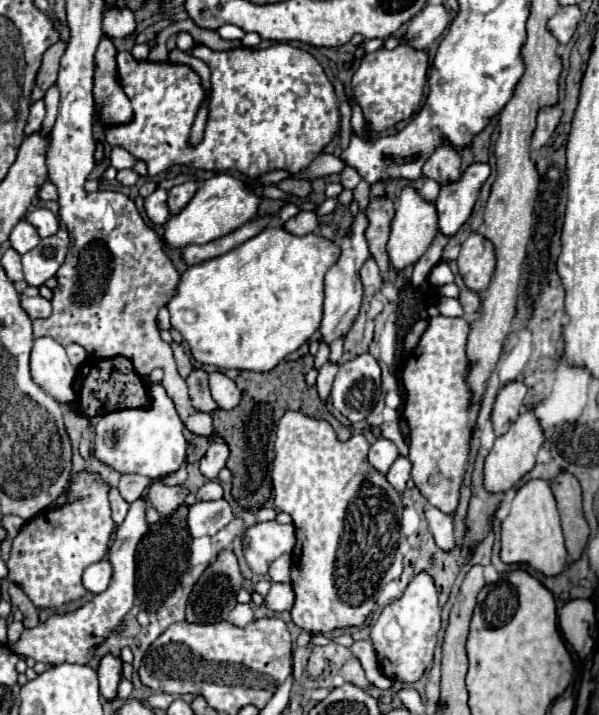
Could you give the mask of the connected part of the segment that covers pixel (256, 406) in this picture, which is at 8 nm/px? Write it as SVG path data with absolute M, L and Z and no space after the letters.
M304 355L298 361L280 363L268 373L256 373L256 371L242 371L236 379L238 389L242 391L242 403L234 407L232 411L218 411L214 427L216 433L220 433L230 447L230 457L226 467L232 471L232 497L246 509L262 507L264 501L270 497L270 473L272 473L272 459L274 459L274 439L276 439L276 423L286 411L302 411L308 417L324 419L332 425L336 437L340 441L350 439L348 427L338 423L324 403L320 401L316 387L306 387L304 375L312 369L312 355Z

